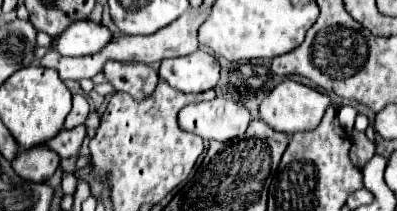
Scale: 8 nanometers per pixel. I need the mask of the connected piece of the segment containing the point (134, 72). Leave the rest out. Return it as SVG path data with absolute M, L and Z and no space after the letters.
M108 62L104 66L104 76L118 92L126 92L138 102L148 98L158 84L158 72L154 68L150 72L150 66L146 64Z

